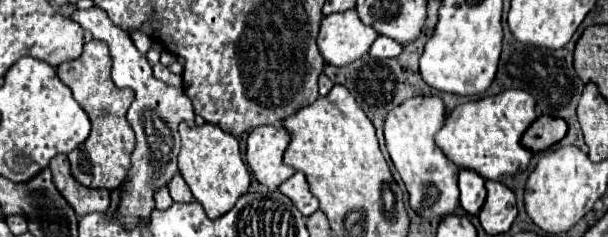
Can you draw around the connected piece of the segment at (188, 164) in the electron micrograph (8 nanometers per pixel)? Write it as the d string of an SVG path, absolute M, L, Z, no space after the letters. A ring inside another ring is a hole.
M182 123L178 127L180 137L182 137L182 147L178 155L178 169L192 189L192 195L196 201L202 203L206 215L210 219L216 219L230 211L230 207L238 201L240 195L248 191L250 185L250 169L244 165L242 155L240 155L240 145L238 139L224 133L218 125L204 123L204 125L186 125Z

